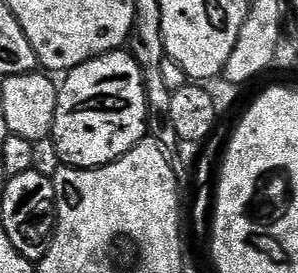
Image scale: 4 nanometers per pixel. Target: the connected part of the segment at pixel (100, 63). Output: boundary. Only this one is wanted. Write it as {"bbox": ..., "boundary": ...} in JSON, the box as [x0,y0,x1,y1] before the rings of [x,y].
{"bbox":[50,50,148,168],"boundary":[[[116,50],[86,60],[62,80],[50,138],[66,167],[99,168],[111,164],[148,135],[146,84],[141,66],[130,51]]]}

